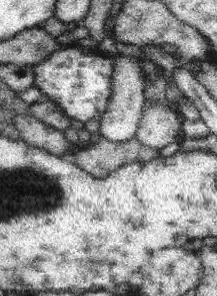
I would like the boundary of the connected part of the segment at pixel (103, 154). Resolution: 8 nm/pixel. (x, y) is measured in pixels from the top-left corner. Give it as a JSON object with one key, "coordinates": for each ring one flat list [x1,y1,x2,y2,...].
{"coordinates":[[136,135,123,142,103,137,92,143,90,149,84,147,80,153,76,153,75,164,96,179,104,179,125,163,148,163,148,160,158,157,159,153,160,150,156,148,144,146]]}

